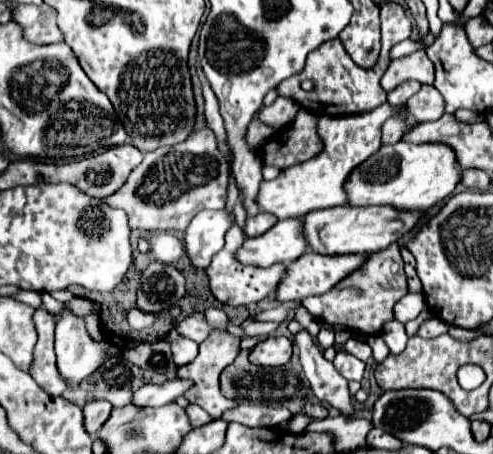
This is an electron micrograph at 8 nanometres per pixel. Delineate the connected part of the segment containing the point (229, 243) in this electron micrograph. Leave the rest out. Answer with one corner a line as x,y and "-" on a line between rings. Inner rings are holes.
234,225
228,233
226,233
226,245
222,251
218,251
214,257
212,257
212,263
210,267
206,269
208,277
210,277
210,289
214,293
214,297
220,301
220,303
226,303
226,305
232,305
232,307
248,307
252,303
258,303
262,301
264,297
272,295
280,283
280,277
284,277
284,271
286,271
286,265
282,263
276,263
272,267
252,267
252,265
244,265
236,259
236,251
240,249
240,243
244,243
244,239
240,237
240,227

